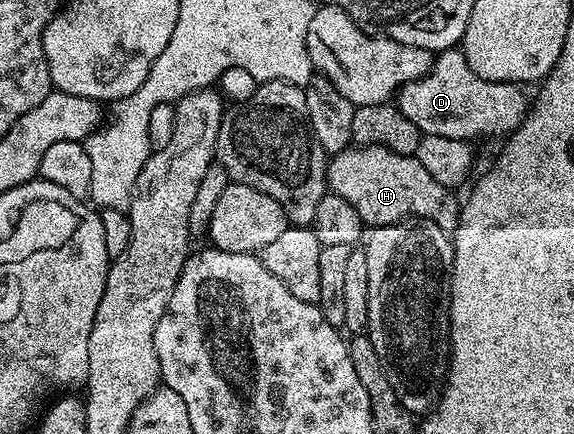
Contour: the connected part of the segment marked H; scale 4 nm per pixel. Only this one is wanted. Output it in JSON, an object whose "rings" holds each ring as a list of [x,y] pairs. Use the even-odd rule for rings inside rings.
{"rings":[[[355,144],[348,149],[342,150],[339,154],[330,155],[329,161],[326,163],[326,185],[329,187],[330,193],[341,196],[345,200],[349,200],[349,204],[353,204],[353,208],[357,208],[357,212],[361,216],[361,220],[371,228],[400,222],[401,219],[412,216],[433,220],[441,229],[448,232],[454,231],[459,224],[459,211],[461,209],[460,199],[455,199],[456,195],[452,193],[452,191],[446,190],[444,186],[437,184],[437,180],[433,180],[433,176],[429,176],[429,172],[425,172],[425,168],[419,162],[418,157],[409,154],[398,154],[384,146],[360,146]]]}

